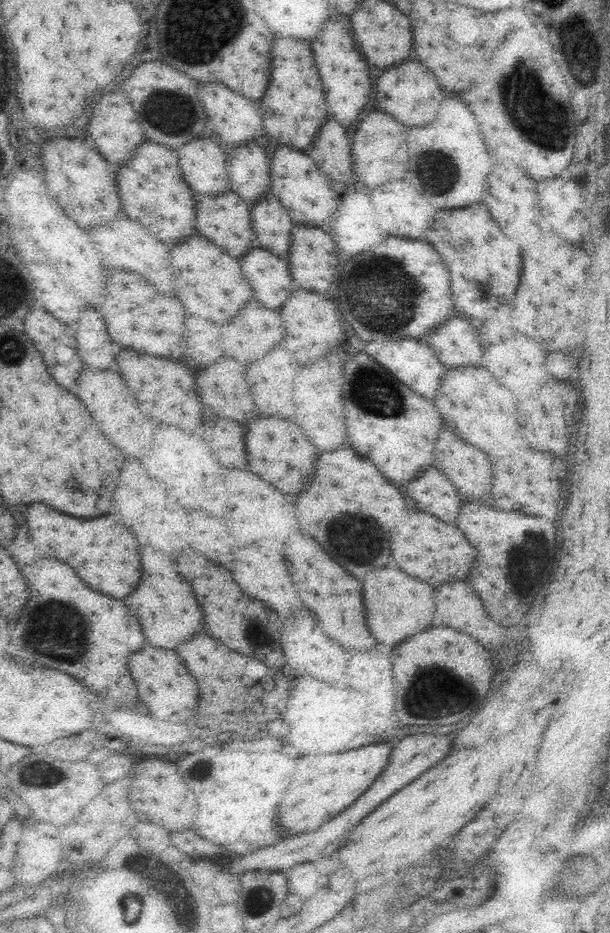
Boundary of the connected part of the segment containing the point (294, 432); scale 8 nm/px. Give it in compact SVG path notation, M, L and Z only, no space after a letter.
M276 416L258 418L258 424L254 424L252 420L243 426L245 455L242 460L251 466L250 469L254 473L262 476L264 482L268 480L270 485L284 492L287 497L295 496L307 487L315 465L315 450L304 432L298 426L294 426L294 422Z

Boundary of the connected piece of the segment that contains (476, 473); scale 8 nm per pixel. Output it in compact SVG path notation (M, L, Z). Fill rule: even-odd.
M445 427L438 433L435 441L432 465L445 474L464 496L483 493L491 478L488 453L466 443Z

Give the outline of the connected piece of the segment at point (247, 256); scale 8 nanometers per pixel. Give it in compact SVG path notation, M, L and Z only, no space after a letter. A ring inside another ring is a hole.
M254 242L238 255L253 298L268 308L278 308L294 287L285 255L271 253Z

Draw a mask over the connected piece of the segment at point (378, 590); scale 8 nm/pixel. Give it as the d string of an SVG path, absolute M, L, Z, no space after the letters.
M392 564L374 569L361 579L361 597L367 625L374 638L383 643L383 650L384 646L394 650L396 644L416 634L422 623L435 618L433 583L418 580Z

